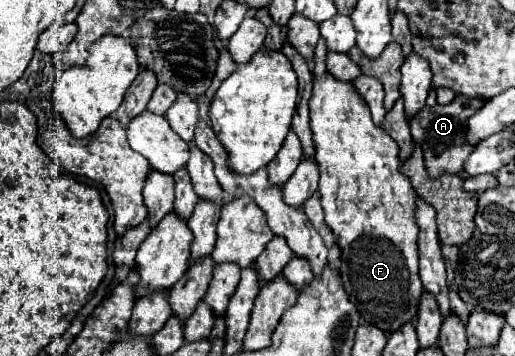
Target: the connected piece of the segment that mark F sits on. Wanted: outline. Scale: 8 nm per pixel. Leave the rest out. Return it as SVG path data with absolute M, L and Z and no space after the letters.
M321 40L317 42L313 62L315 70L309 116L315 142L315 160L321 172L319 194L325 210L325 222L333 230L341 248L339 270L349 300L367 322L385 332L393 332L415 320L423 288L435 294L441 314L447 316L451 312L447 298L449 288L445 282L445 262L437 238L435 210L415 196L413 186L409 186L409 178L405 178L399 170L397 142L393 142L393 138L389 138L389 134L373 122L369 108L361 102L357 90L353 90L353 82L343 82L329 74L325 66L327 50Z

